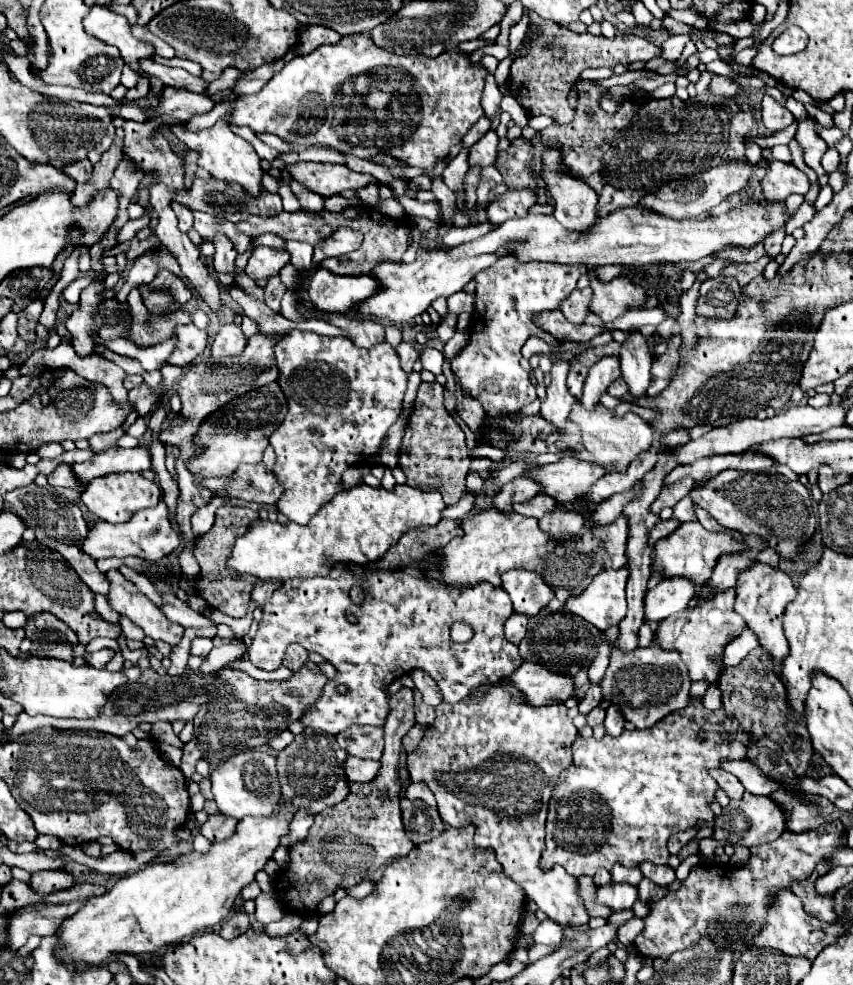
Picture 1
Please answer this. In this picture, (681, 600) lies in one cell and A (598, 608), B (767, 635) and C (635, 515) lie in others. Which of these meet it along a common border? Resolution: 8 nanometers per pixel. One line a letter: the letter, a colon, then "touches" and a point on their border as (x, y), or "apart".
A: apart
B: apart
C: touches (642, 606)

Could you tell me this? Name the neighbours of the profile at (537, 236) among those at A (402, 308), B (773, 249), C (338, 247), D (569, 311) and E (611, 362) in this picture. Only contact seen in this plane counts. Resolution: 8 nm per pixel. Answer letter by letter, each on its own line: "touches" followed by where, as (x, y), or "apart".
A: touches (482, 253)
B: touches (771, 232)
C: apart
D: apart
E: apart

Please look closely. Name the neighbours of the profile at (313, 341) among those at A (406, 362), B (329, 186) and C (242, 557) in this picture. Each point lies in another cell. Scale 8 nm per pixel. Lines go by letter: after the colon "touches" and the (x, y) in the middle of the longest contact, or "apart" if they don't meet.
A: touches (399, 362)
B: apart
C: touches (318, 511)

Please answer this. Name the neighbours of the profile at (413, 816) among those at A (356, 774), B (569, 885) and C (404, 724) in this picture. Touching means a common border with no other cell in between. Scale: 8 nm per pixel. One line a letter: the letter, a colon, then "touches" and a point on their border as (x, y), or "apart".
A: apart
B: touches (440, 817)
C: touches (403, 824)

